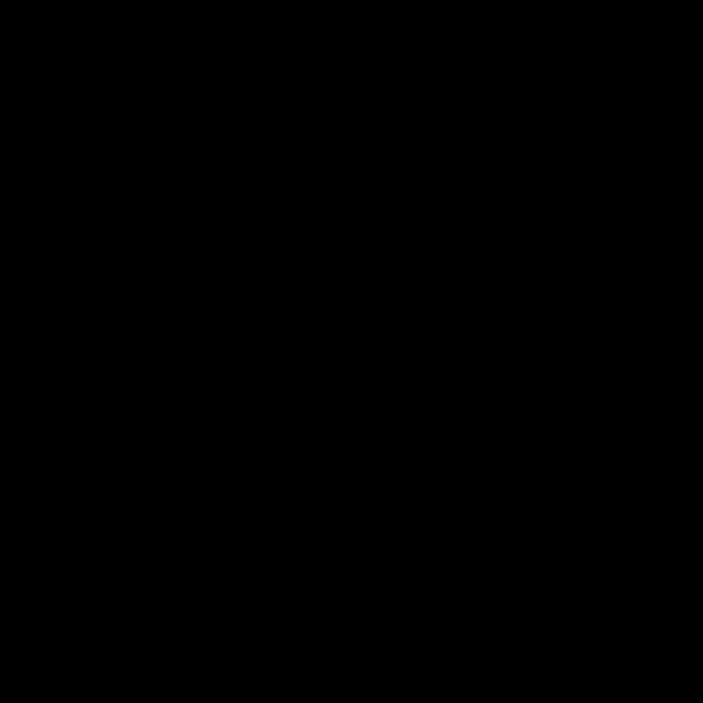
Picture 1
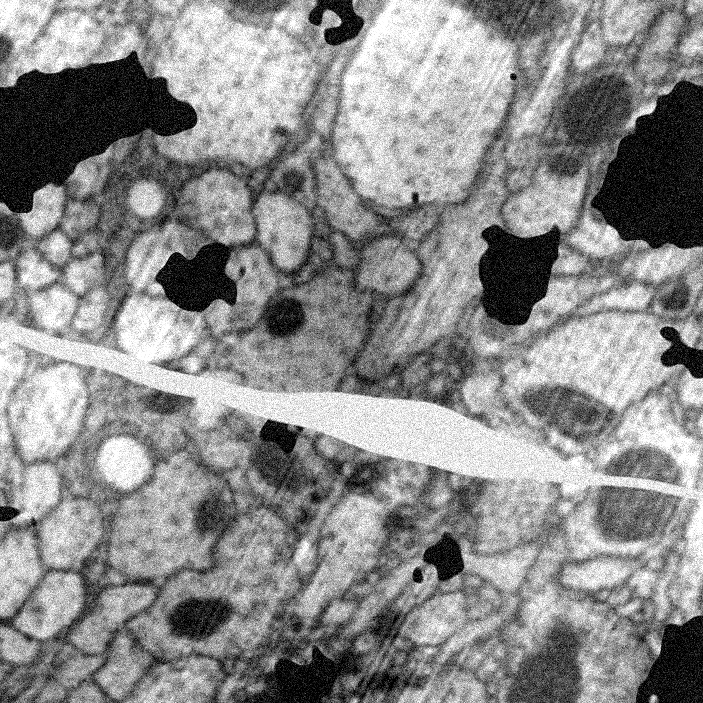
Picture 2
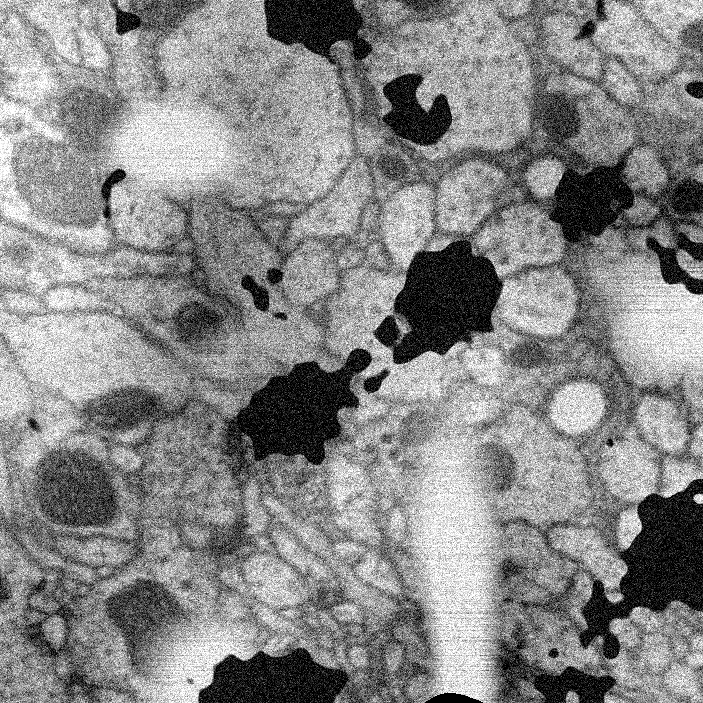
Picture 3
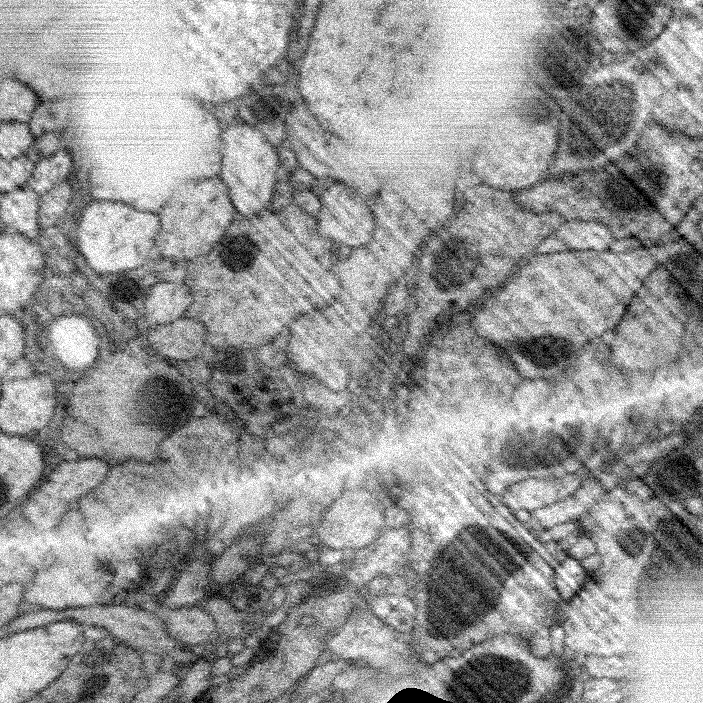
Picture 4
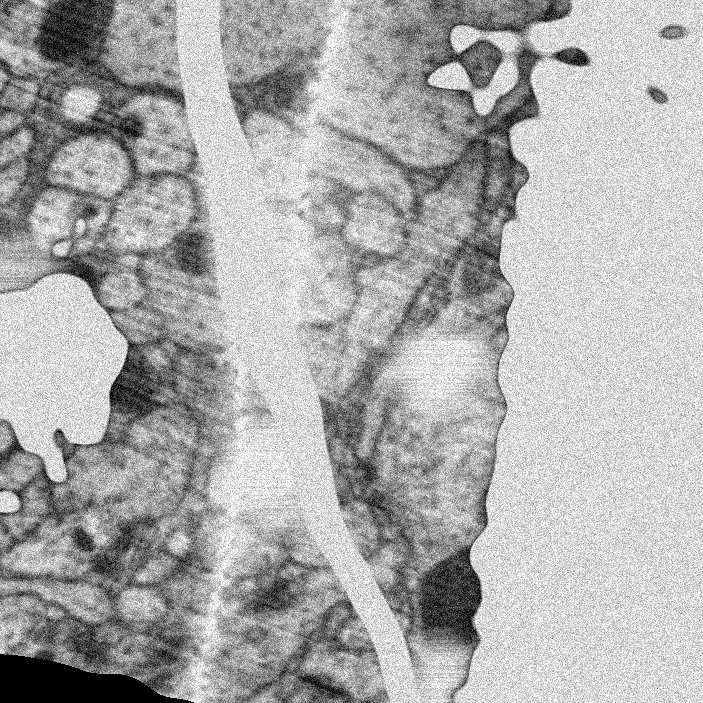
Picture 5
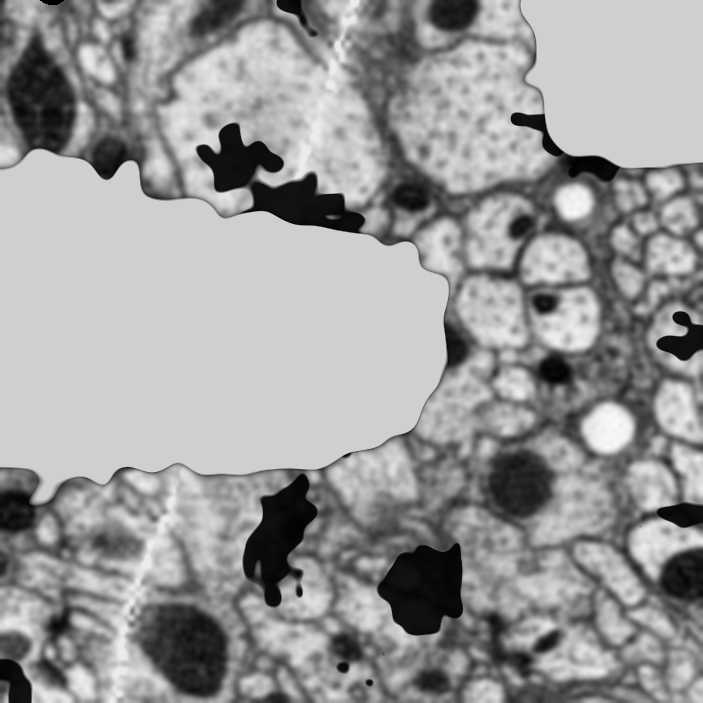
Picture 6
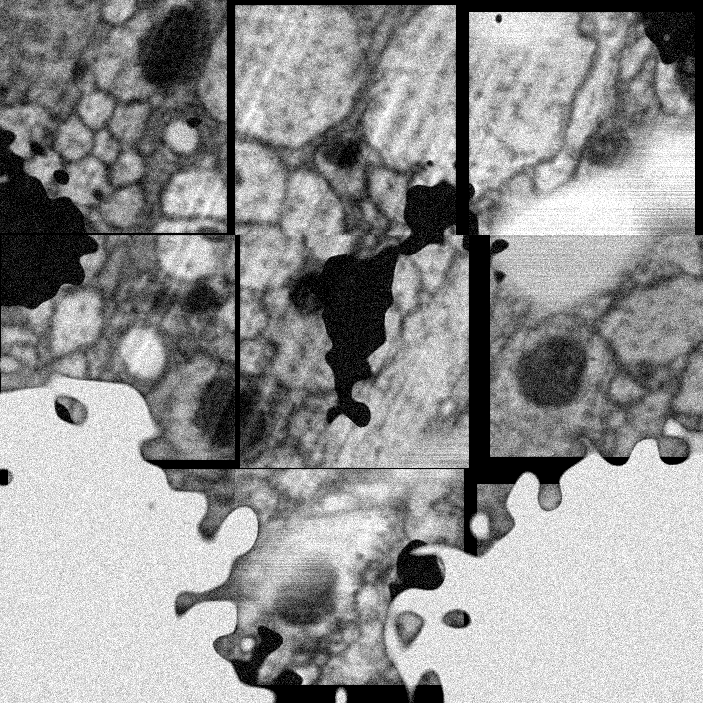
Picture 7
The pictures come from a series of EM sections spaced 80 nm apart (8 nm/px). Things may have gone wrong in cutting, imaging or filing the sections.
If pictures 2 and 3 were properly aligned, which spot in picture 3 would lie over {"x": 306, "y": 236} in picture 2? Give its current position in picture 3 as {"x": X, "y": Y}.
{"x": 388, "y": 220}

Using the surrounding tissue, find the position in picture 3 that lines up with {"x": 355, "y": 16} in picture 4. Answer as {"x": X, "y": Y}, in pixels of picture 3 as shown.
{"x": 300, "y": 81}

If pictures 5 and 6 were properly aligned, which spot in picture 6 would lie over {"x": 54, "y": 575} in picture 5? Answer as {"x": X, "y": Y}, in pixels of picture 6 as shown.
{"x": 567, "y": 676}

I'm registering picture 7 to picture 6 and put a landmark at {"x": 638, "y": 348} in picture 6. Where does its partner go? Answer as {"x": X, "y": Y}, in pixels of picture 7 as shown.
{"x": 116, "y": 268}

